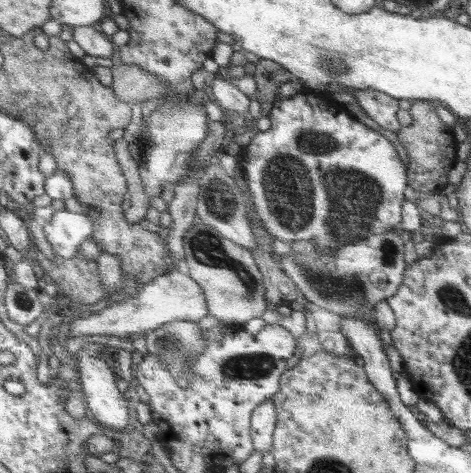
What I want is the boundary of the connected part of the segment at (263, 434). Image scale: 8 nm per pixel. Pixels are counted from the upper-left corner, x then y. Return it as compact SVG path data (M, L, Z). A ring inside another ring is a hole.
M271 400L262 403L252 415L253 452L264 453L273 444L273 432L276 430L277 412Z

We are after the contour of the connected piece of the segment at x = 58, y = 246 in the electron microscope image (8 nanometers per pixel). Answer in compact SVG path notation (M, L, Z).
M64 209L56 211L49 222L42 222L46 242L57 256L68 260L79 250L80 244L91 236L93 222L85 215Z

